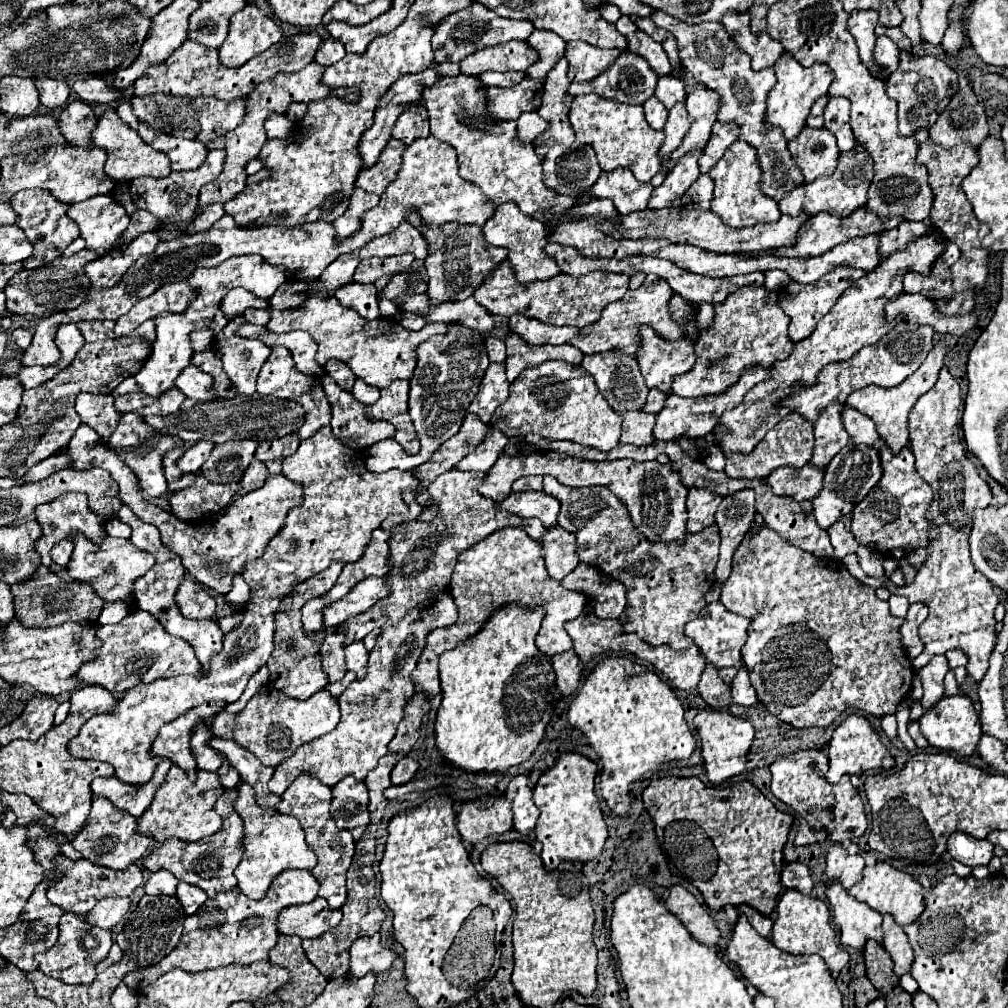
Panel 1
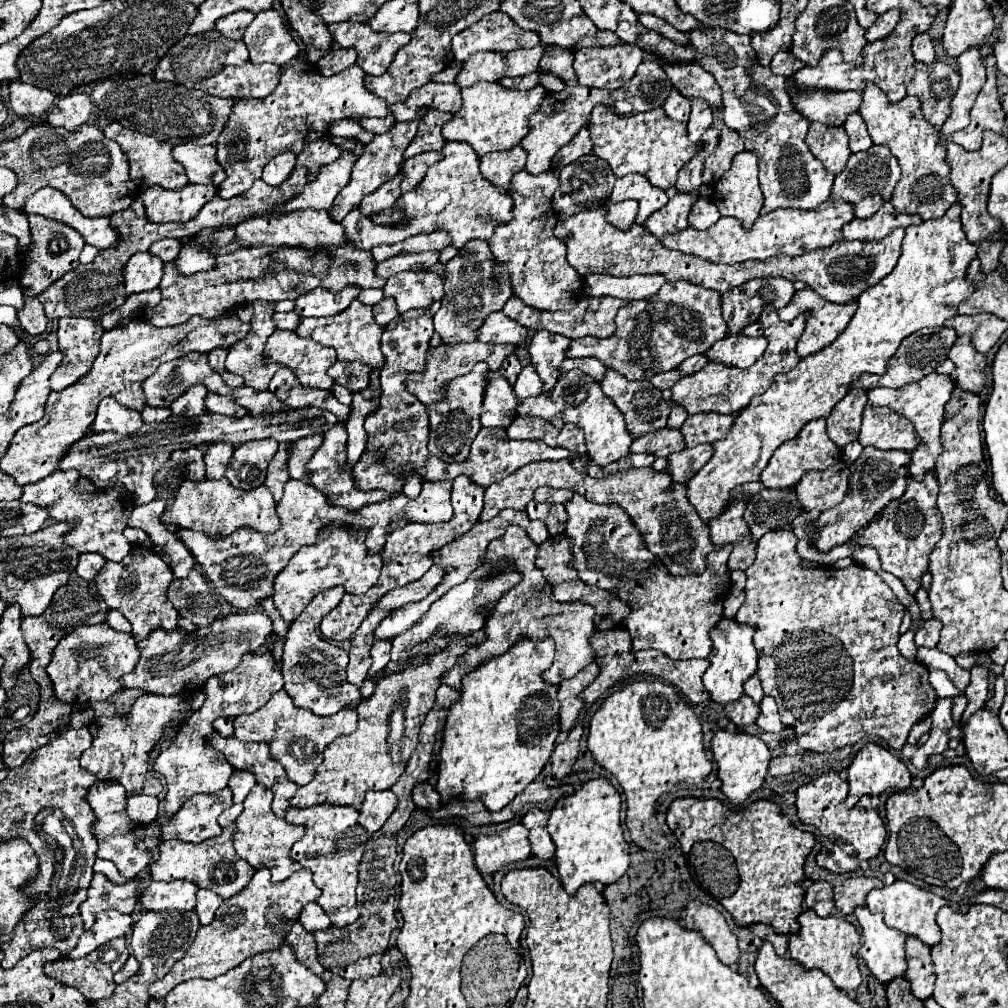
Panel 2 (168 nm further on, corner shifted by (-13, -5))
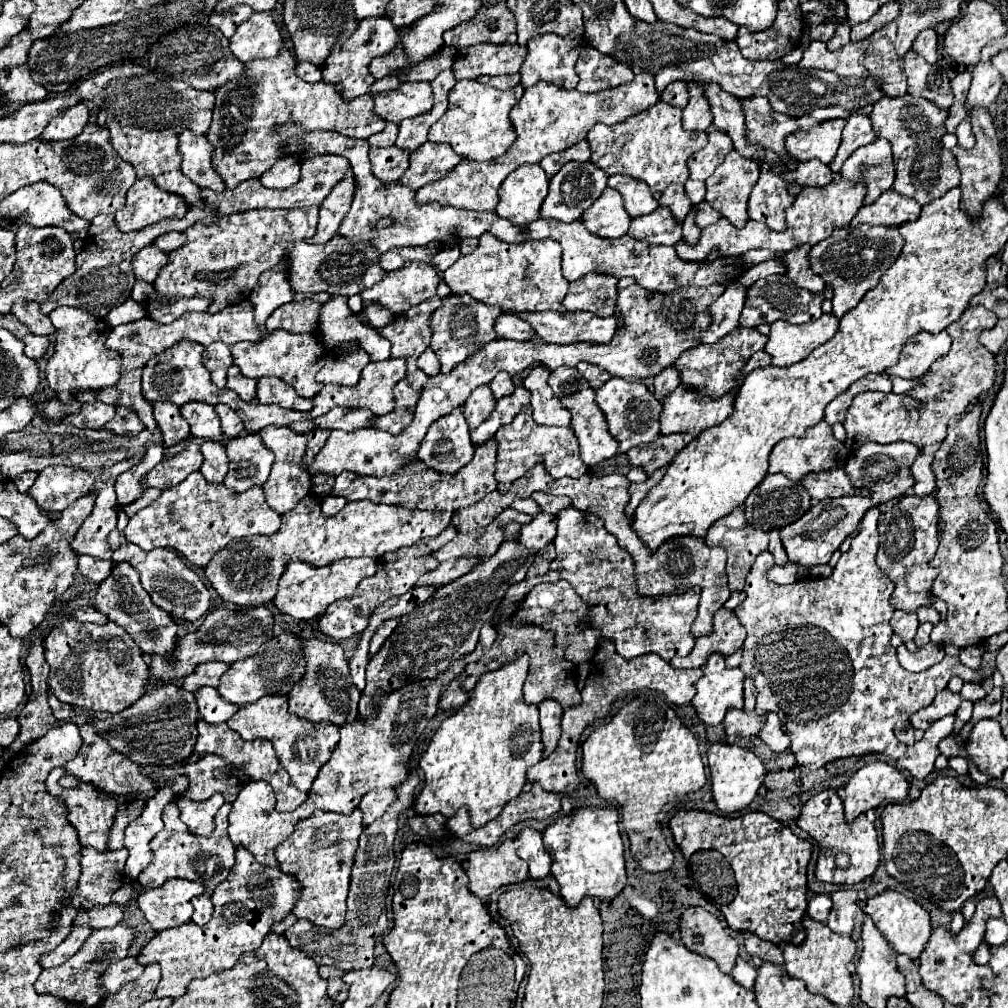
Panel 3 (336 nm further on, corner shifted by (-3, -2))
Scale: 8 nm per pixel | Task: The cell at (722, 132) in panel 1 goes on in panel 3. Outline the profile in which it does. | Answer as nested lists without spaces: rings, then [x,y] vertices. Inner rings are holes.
[[[719,130],[709,132],[709,144],[689,158],[689,178],[707,180],[731,150],[733,140],[725,136],[725,132]]]

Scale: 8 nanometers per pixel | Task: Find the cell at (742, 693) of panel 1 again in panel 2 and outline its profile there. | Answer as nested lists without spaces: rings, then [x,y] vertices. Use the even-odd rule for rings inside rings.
[[[763,697],[763,701],[759,703],[757,725],[759,725],[763,731],[771,731],[771,733],[781,733],[781,731],[785,729],[785,725],[783,725],[781,719],[779,719],[779,713],[777,713],[775,699]]]

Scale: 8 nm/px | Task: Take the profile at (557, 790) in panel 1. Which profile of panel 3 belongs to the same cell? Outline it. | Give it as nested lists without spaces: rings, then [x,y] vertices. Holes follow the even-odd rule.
[[[581,808],[571,816],[557,818],[543,832],[543,844],[553,858],[551,874],[559,882],[561,898],[569,908],[579,906],[585,896],[611,900],[625,888],[627,874],[617,808]]]

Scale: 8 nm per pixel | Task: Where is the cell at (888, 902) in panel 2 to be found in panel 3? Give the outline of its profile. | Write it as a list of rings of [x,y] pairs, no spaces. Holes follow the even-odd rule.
[[[885,890],[883,894],[877,894],[875,898],[861,902],[861,910],[873,920],[877,930],[885,936],[885,940],[897,954],[907,954],[911,960],[917,960],[921,956],[931,936],[931,922],[929,912],[923,910],[915,900],[895,890]]]

